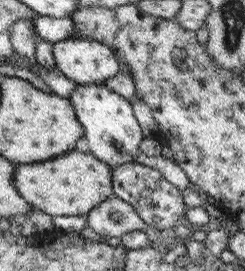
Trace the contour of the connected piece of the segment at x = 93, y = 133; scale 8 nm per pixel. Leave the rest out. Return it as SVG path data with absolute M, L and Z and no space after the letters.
M99 83L78 85L67 99L74 109L75 117L82 125L88 153L92 153L110 168L134 163L135 154L140 152L138 143L143 136L136 118L132 115L129 101Z

